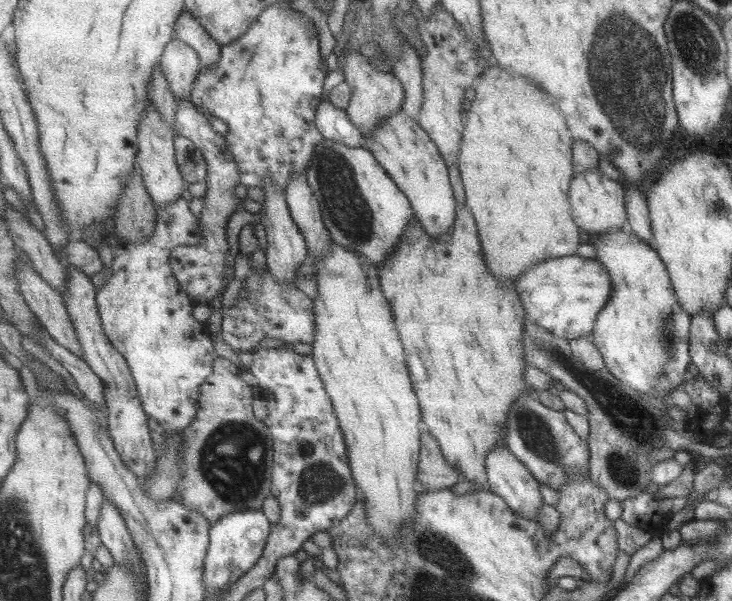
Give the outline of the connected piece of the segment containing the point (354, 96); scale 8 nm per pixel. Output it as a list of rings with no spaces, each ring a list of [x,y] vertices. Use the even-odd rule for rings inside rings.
[[[356,50],[344,59],[345,82],[349,84],[351,97],[345,108],[348,118],[363,132],[369,134],[389,116],[394,116],[403,105],[404,89],[402,83],[392,72],[379,72]]]

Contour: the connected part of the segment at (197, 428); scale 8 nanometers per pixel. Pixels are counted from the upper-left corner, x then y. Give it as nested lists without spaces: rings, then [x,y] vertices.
[[[220,356],[215,363],[214,375],[203,386],[198,416],[194,424],[185,430],[185,449],[181,450],[181,464],[185,467],[181,485],[177,488],[175,502],[201,512],[215,525],[227,514],[243,510],[264,509],[266,501],[273,497],[275,479],[275,440],[266,421],[255,413],[255,387],[242,377],[243,368],[232,360]]]

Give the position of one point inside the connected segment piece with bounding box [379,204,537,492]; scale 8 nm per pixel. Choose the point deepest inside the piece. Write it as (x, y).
(441, 292)

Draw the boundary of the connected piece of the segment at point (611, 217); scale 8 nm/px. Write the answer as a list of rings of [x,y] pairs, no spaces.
[[[598,167],[588,172],[576,172],[572,177],[569,190],[571,215],[584,235],[604,235],[624,228],[627,223],[625,198],[623,181],[610,179]]]

